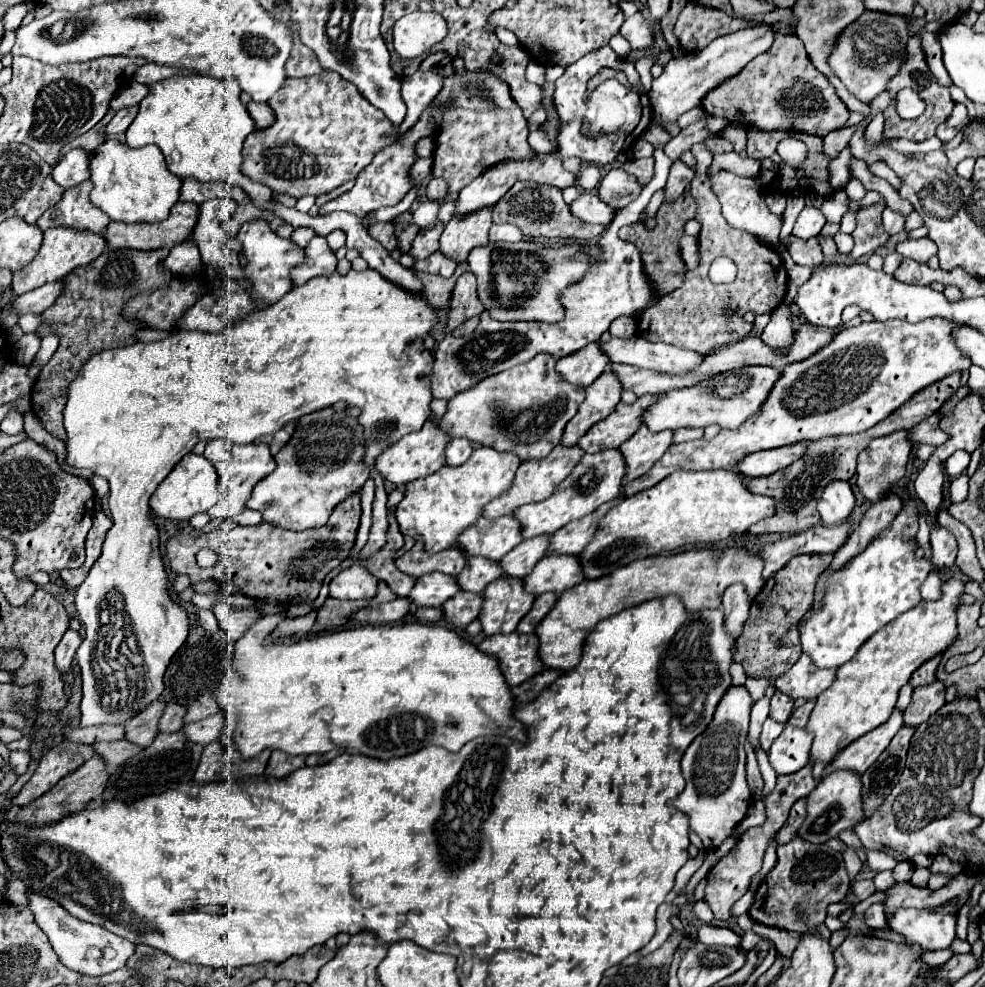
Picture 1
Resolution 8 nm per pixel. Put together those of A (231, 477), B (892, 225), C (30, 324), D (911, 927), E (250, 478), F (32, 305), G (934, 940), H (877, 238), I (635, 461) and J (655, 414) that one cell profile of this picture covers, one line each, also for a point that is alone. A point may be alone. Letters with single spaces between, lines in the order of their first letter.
A E
B
C
D G
F
H
I
J

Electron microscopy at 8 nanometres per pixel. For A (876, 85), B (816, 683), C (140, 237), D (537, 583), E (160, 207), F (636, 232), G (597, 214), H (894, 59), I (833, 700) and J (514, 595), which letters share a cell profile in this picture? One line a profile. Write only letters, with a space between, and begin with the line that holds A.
A H
B
C
D
E
F
G
I
J

